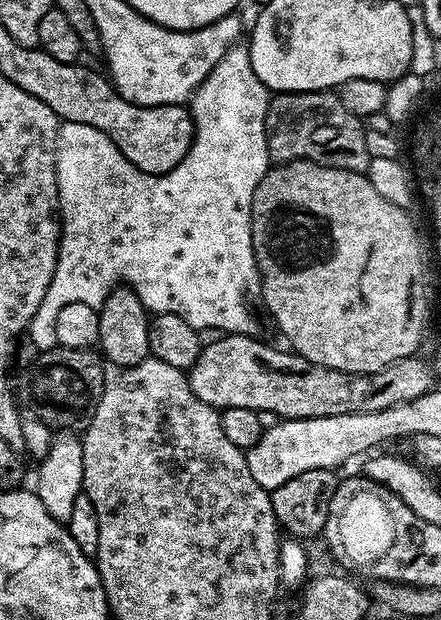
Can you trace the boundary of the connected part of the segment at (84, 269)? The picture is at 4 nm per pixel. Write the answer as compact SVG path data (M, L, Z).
M237 43L233 45L230 51L226 51L226 55L222 55L222 59L218 59L214 71L210 71L210 75L206 75L206 79L197 87L196 92L190 98L195 133L189 153L182 159L182 163L178 163L176 169L158 175L143 173L134 163L130 163L115 143L102 131L98 131L98 127L90 127L87 123L74 123L73 121L60 122L60 130L56 140L56 182L58 183L58 199L60 200L60 250L54 267L54 279L50 279L50 287L46 287L46 299L42 299L38 311L32 317L30 334L32 333L32 341L37 345L37 350L57 348L54 319L58 319L58 311L62 311L62 307L66 307L66 303L86 303L86 307L94 307L99 310L104 300L111 295L112 290L121 283L136 292L138 299L144 304L149 314L178 315L182 319L186 319L186 323L190 323L190 327L194 327L197 331L220 329L216 331L224 335L229 333L252 335L257 332L256 325L252 322L251 315L248 314L248 288L251 285L253 288L258 277L256 256L252 250L252 200L258 183L267 175L270 168L268 136L264 126L269 100L270 91L258 79L258 75L254 75L254 67L250 63L247 44Z

